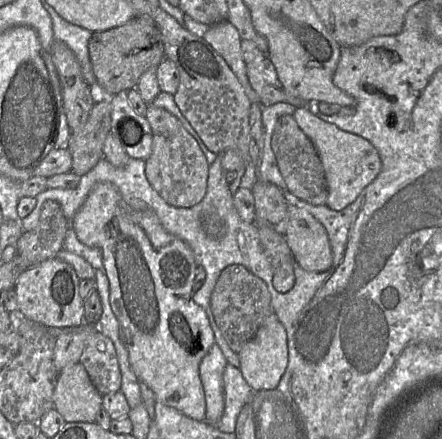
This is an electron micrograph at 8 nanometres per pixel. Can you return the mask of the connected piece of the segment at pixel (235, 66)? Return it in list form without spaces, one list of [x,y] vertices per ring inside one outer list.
[[[228,21],[209,26],[202,37],[229,65],[251,103],[260,103],[257,93],[249,83],[247,63],[241,53],[241,37],[238,30]]]

